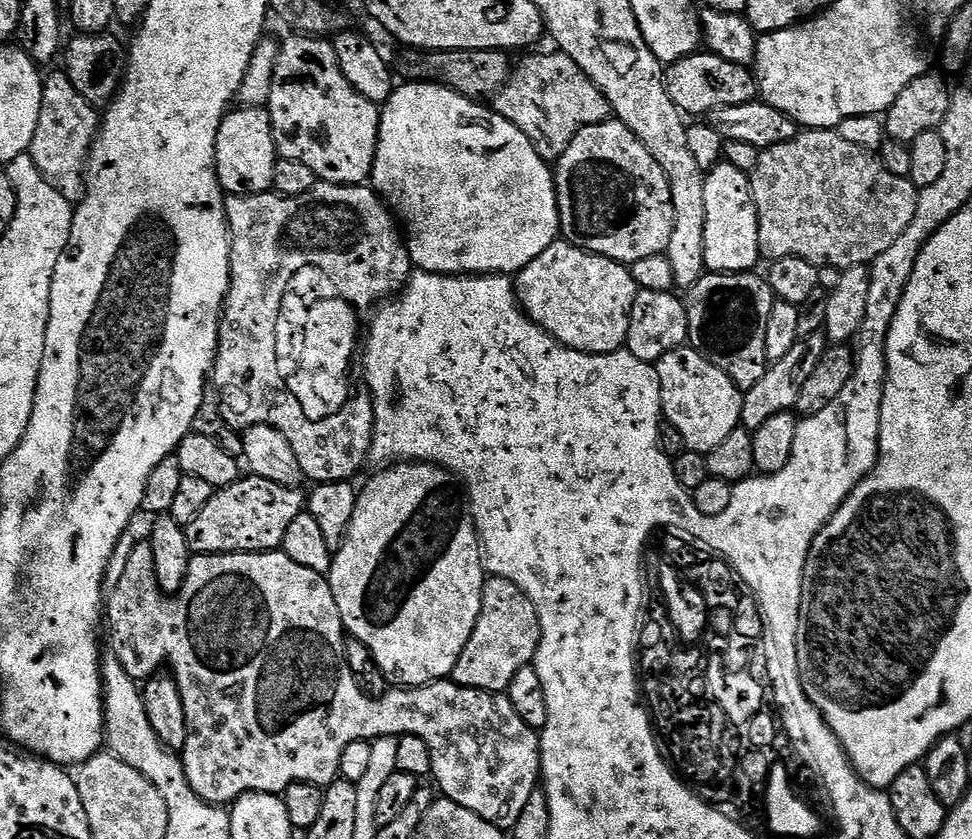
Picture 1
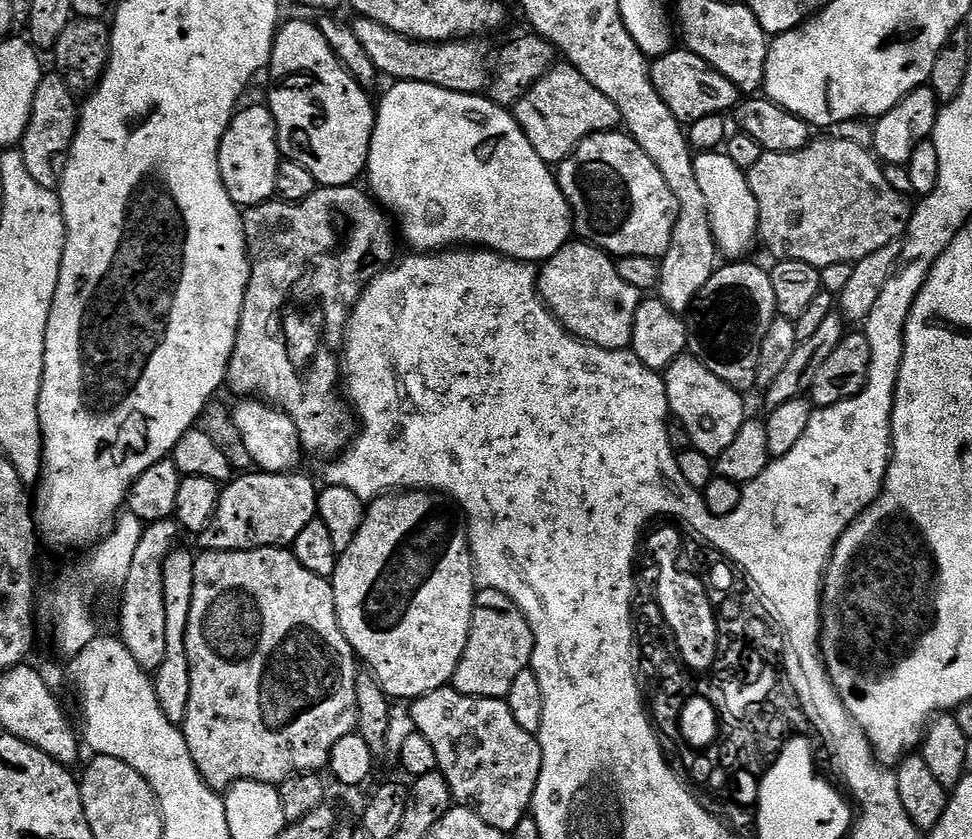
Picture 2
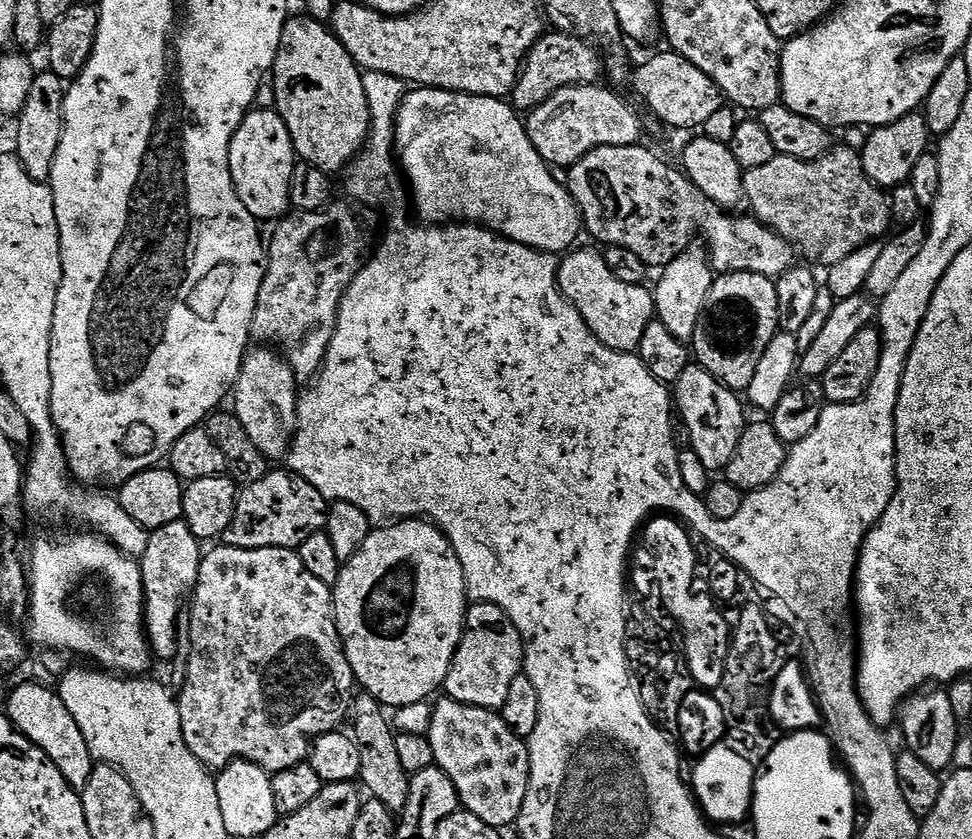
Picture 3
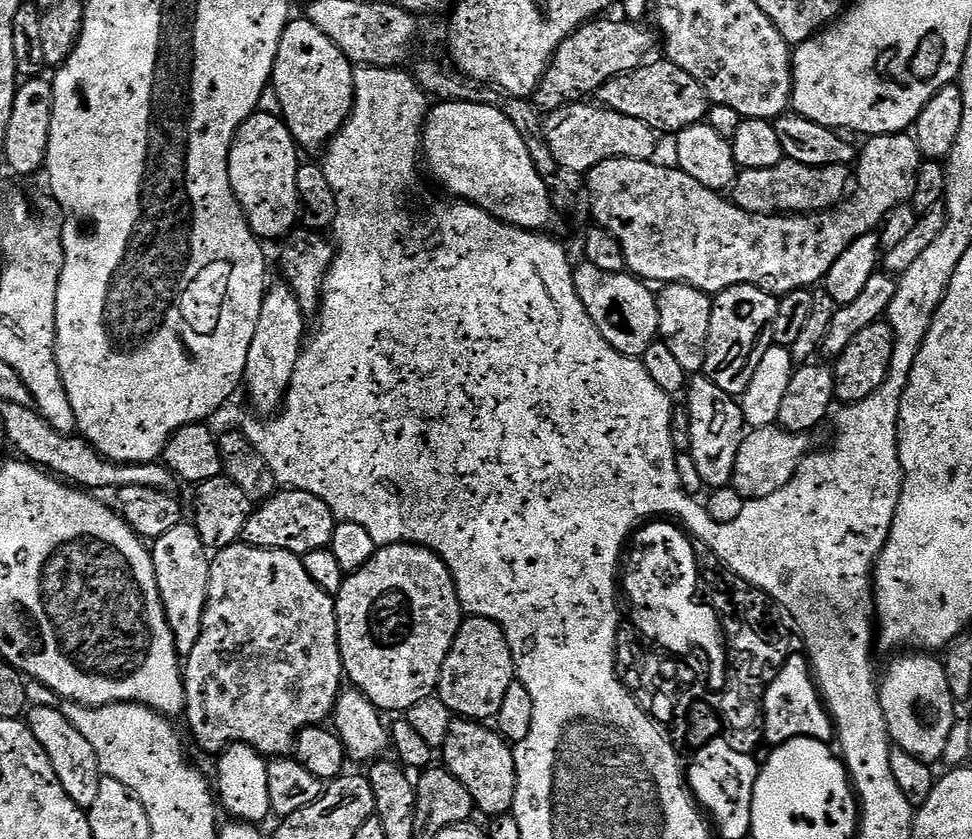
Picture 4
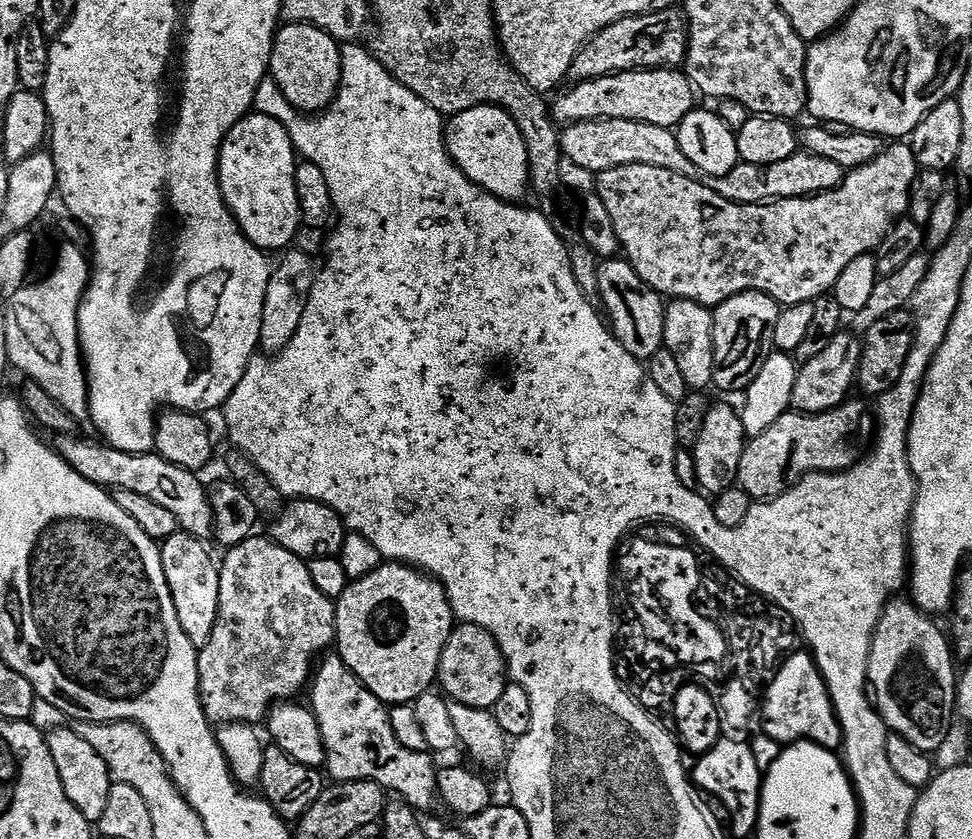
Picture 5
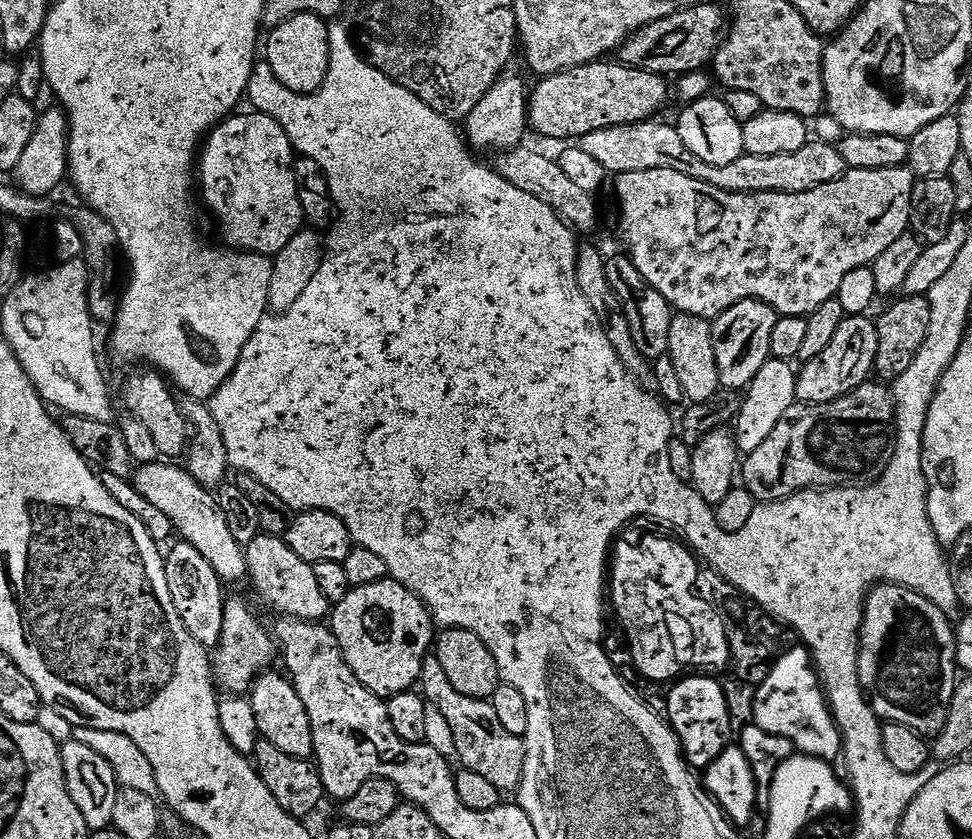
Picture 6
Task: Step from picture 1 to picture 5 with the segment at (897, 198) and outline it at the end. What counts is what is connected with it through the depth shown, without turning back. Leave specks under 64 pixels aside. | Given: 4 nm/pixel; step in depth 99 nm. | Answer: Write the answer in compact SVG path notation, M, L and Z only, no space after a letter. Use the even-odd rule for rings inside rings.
M800 150L796 155L786 158L786 162L774 162L765 168L741 162L734 170L730 170L730 174L711 177L710 187L730 202L766 204L774 200L816 196L819 192L828 192L831 188L837 188L845 175L845 169L838 162L809 156L807 152Z

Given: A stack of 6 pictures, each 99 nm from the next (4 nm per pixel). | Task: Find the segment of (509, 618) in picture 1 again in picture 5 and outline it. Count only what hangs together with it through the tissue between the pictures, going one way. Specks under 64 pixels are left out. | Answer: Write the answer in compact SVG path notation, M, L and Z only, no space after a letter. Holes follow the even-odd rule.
M463 622L453 627L450 638L442 650L440 659L440 675L438 677L439 687L443 695L449 701L461 704L462 706L474 706L475 708L492 709L502 695L502 690L510 683L508 674L508 662L504 659L498 642L482 626L474 626Z

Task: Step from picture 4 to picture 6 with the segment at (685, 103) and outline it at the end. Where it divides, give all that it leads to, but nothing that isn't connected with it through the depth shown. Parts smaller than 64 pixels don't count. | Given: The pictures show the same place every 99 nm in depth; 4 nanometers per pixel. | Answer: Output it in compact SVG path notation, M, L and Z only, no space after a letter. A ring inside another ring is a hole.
M597 62L594 64L583 64L577 68L571 68L565 72L559 72L553 76L543 77L539 81L540 85L535 89L531 89L530 95L528 97L528 122L531 131L537 132L540 136L545 136L548 140L566 140L562 142L568 142L568 140L573 136L573 138L579 138L590 134L594 130L602 130L603 128L609 128L610 126L622 126L623 124L642 124L645 120L651 120L657 114L656 111L663 106L668 100L668 84L669 81L663 76L656 76L653 72L647 72L646 70L638 70L637 68L629 68L619 62L613 62L613 64L604 64L608 62Z

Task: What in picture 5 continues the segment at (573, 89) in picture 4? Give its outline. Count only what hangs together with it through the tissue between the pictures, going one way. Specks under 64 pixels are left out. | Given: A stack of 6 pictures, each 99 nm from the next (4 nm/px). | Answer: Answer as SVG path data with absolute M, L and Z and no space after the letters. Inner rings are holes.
M675 7L653 10L643 16L624 16L618 22L606 26L597 36L592 36L578 50L567 74L572 82L597 80L603 76L612 76L615 72L638 72L649 68L679 69L684 64L684 55L688 52L688 22L683 11Z

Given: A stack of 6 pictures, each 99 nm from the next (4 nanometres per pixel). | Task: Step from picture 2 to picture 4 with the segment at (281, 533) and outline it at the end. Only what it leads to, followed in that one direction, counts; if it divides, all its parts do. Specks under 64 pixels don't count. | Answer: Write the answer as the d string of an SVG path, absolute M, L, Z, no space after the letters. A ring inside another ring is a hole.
M297 488L276 491L280 492L274 493L265 504L257 503L253 507L244 527L243 543L253 544L255 548L277 548L297 554L329 547L338 523L330 506L326 506L322 498Z

